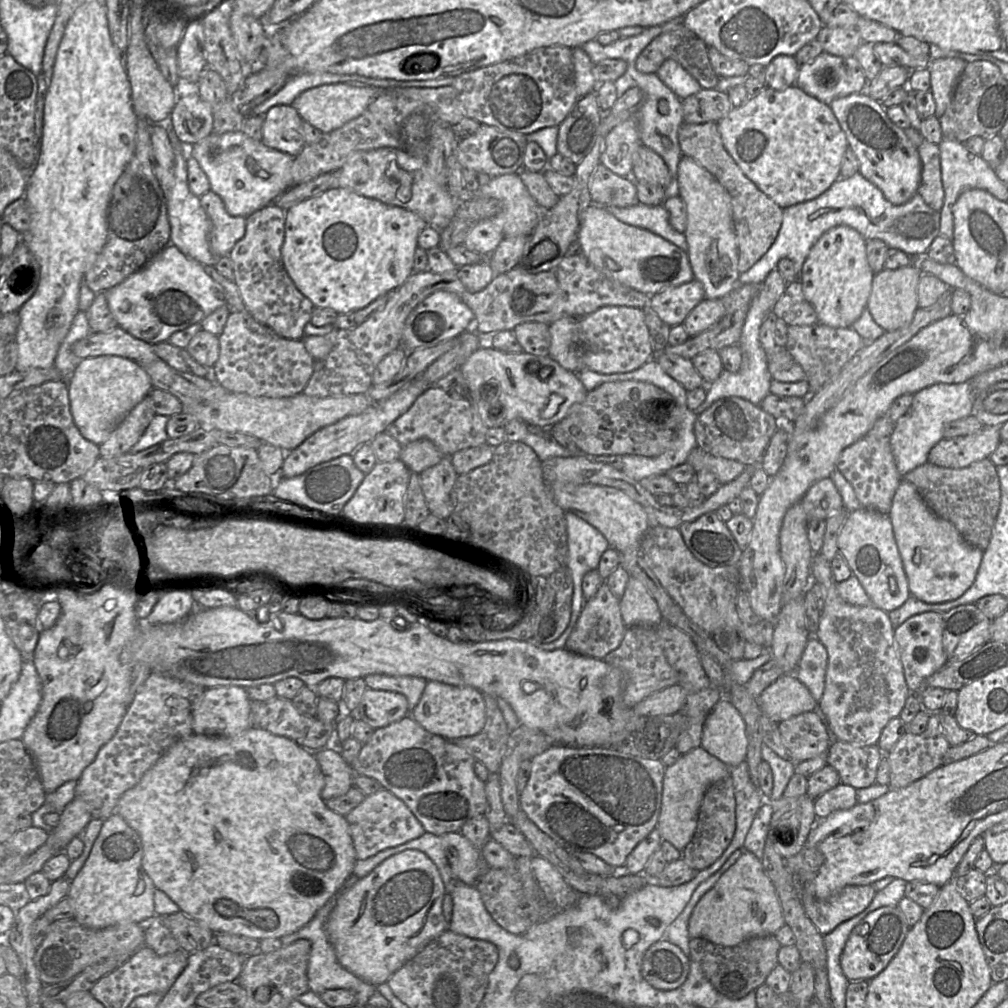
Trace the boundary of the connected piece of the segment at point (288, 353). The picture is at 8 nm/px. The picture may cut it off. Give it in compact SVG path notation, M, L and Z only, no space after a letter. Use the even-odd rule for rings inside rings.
M231 311L219 334L219 343L219 358L210 373L230 392L256 397L291 397L303 391L313 374L315 359L308 352L304 338L282 337L260 324L248 311Z

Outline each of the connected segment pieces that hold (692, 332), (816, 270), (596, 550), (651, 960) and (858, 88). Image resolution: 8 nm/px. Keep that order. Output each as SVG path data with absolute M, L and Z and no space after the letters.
M704 298L682 323L689 337L698 335L716 324L725 315L722 299Z
M840 225L826 231L813 245L799 281L805 298L816 311L818 323L846 328L851 327L867 307L874 275L867 260L866 239L857 230Z
M565 512L566 530L567 530L567 568L569 569L573 579L573 597L571 604L571 619L568 627L564 633L555 641L551 643L535 644L539 648L545 651L554 651L557 649L566 649L566 643L573 632L576 623L580 617L580 614L587 603L587 599L582 591L582 579L583 576L598 568L598 564L602 554L610 547L609 542L604 535L596 529L594 526L577 516L572 512Z
M666 938L653 944L645 953L641 974L654 988L674 990L686 981L690 970L689 958Z
M823 51L812 61L800 65L795 85L829 105L836 98L863 92L867 82L862 66L854 56L841 57Z

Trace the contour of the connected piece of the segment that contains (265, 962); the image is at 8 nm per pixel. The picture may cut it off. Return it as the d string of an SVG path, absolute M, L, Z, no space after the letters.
M299 939L289 945L269 953L257 953L249 956L237 978L246 996L255 995L257 989L264 987L266 993L261 995L281 994L287 1001L297 1000L298 996L309 991L307 968L311 943L307 939Z

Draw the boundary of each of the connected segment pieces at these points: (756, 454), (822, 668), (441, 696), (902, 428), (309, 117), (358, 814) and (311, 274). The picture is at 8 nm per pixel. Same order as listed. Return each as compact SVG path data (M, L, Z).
M733 396L717 400L698 414L694 432L697 446L705 452L751 465L762 458L772 436L780 426L780 421L763 411L760 406Z
M818 638L809 639L794 674L818 703L824 693L827 666L826 647Z
M428 681L421 699L409 715L425 730L447 740L473 736L481 732L486 722L484 694L470 686Z
M970 382L937 383L914 394L908 412L900 417L890 436L890 446L901 476L928 462L928 454L943 436L945 425L973 413L974 391Z
M348 83L325 84L302 92L293 101L292 106L299 112L302 120L307 121L322 133L328 133L360 116L377 98L380 89L382 88Z
M387 789L367 795L345 816L358 860L365 860L387 848L399 846L416 839L425 829L406 804Z
M331 188L286 210L282 246L284 267L297 288L315 307L332 308L339 314L354 312L383 295L391 294L414 273L418 236L427 226L428 223L411 210L347 188Z

